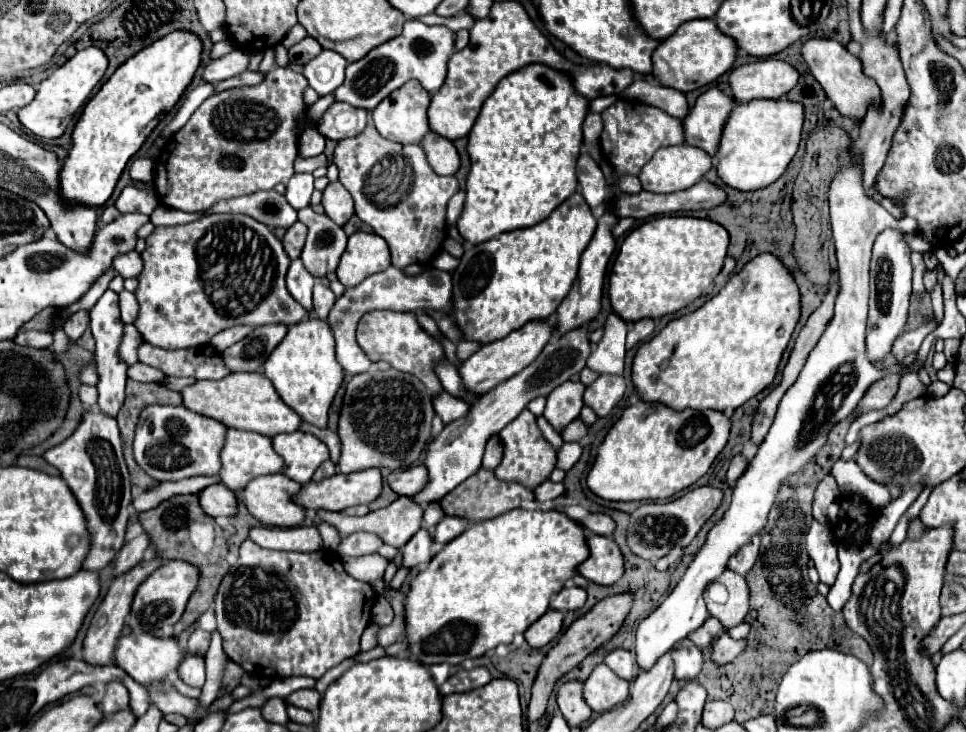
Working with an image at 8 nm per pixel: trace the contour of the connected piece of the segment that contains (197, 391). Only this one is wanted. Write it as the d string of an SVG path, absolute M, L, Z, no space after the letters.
M233 372L225 376L223 380L207 380L207 382L195 382L191 386L185 386L181 390L183 406L219 420L227 428L235 430L253 430L263 436L277 436L283 432L295 432L299 430L301 418L297 412L293 412L279 396L269 378L261 372Z

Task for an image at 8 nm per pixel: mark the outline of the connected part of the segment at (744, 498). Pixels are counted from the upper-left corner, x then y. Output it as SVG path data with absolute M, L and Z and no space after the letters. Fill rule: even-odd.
M851 144L845 148L845 152L839 154L839 170L829 186L829 208L831 208L831 226L833 226L833 240L835 240L835 248L837 248L837 260L839 260L839 294L835 300L835 314L827 326L827 330L823 332L819 344L815 346L815 350L809 354L809 360L805 362L797 382L789 388L789 392L783 396L775 422L767 434L767 438L763 440L763 444L759 446L757 456L751 460L747 472L737 480L735 488L733 488L733 500L729 510L725 512L725 516L711 528L705 546L697 552L697 556L693 558L693 562L689 564L685 576L679 580L679 584L673 588L673 592L661 602L661 606L657 610L653 610L637 628L637 666L639 670L649 670L653 668L653 664L675 644L681 640L681 626L683 626L683 616L687 616L687 610L695 610L695 602L703 602L703 590L709 582L713 582L727 566L729 556L733 556L733 552L737 552L737 548L741 548L745 542L749 542L749 538L753 534L759 534L765 526L767 514L775 502L775 494L779 490L779 484L793 472L801 470L825 444L829 430L843 420L847 414L851 414L859 400L863 398L865 390L877 380L877 378L885 378L893 372L901 372L907 374L913 364L909 368L903 366L891 366L887 372L877 370L869 358L867 358L867 350L865 350L865 322L867 322L867 300L869 300L869 260L871 260L871 248L873 242L877 238L879 232L883 232L885 228L901 228L905 232L915 232L917 234L917 222L913 218L903 218L903 220L893 220L893 216L873 198L865 192L863 188L863 170L861 170L861 160L857 154L851 152Z

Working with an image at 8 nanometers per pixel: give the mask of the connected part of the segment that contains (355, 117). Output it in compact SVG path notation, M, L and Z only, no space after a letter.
M335 102L327 108L327 112L317 120L317 130L329 140L341 140L349 136L357 136L367 124L367 112L353 108L345 102Z

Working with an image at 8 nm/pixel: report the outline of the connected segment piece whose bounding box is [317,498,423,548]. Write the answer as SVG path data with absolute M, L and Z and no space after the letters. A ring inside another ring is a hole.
M397 498L387 508L369 512L367 516L361 518L349 518L345 514L333 512L317 512L317 514L329 524L333 524L343 538L347 538L353 532L365 530L377 534L385 544L401 548L421 528L423 508L413 508L413 504L409 504L409 498Z

